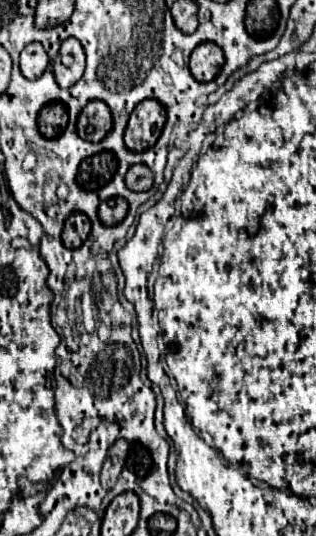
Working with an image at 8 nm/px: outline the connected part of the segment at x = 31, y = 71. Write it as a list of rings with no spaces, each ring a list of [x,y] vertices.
[[[29,43],[23,51],[21,51],[21,73],[27,79],[37,79],[43,75],[43,71],[49,65],[49,57],[43,49],[41,43]]]

